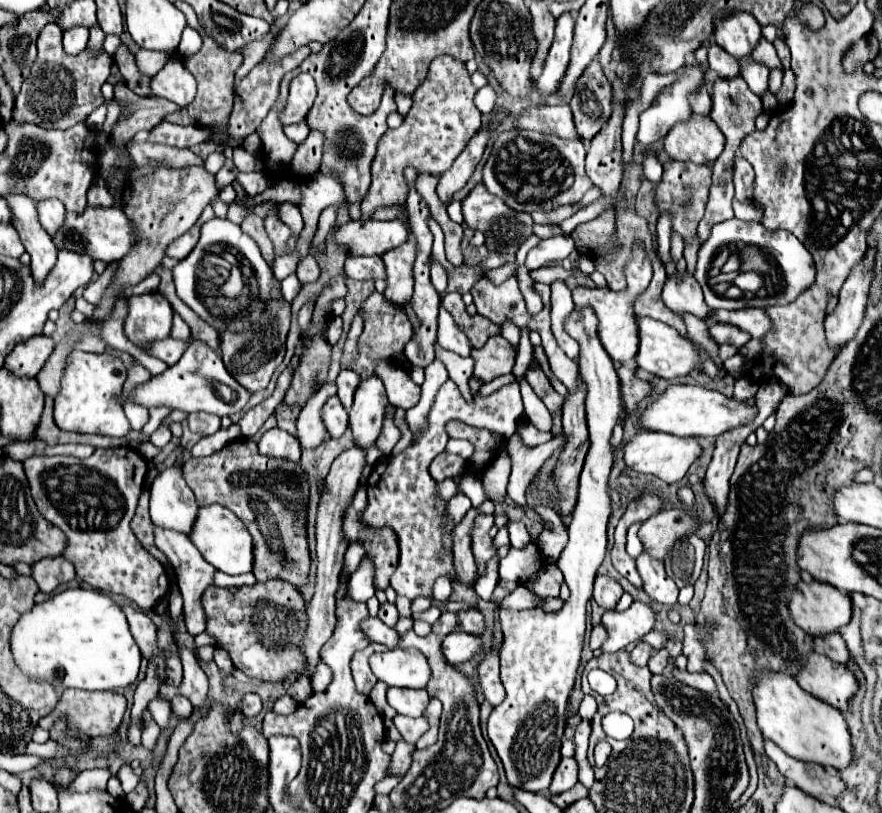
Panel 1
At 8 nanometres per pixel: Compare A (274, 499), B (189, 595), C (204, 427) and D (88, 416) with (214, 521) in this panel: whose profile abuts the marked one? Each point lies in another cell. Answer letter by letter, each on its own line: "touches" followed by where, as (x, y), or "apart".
A: touches (244, 525)
B: touches (200, 553)
C: apart
D: apart

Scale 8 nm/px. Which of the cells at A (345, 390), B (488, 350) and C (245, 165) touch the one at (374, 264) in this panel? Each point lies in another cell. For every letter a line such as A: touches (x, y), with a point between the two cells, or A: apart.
A: apart
B: apart
C: apart

